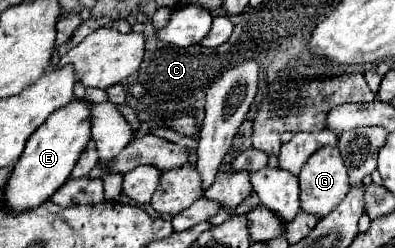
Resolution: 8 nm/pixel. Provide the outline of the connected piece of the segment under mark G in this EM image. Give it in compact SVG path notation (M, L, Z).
M333 146L317 150L299 172L301 210L319 218L327 216L349 190L347 168Z

